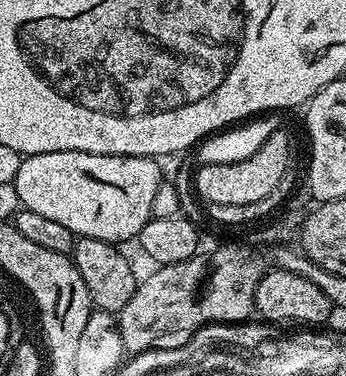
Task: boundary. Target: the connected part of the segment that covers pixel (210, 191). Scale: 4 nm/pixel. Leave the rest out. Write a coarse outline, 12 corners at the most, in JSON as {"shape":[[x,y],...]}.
{"shape":[[284,130],[240,162],[201,164],[205,205],[250,206],[285,183],[292,140]]}

